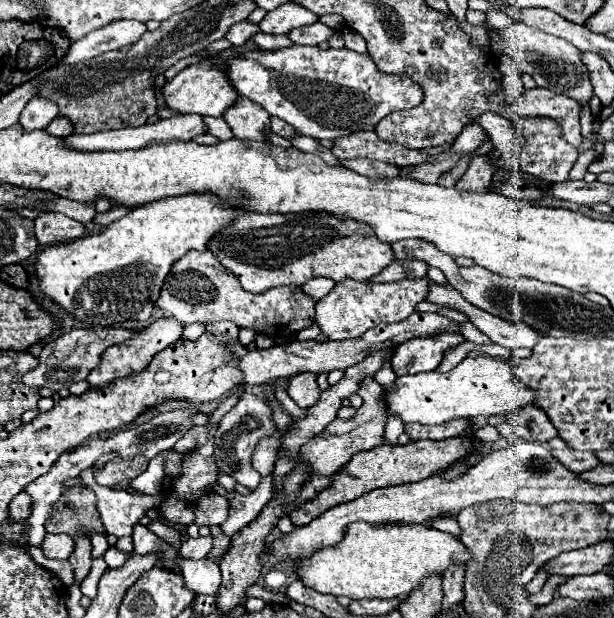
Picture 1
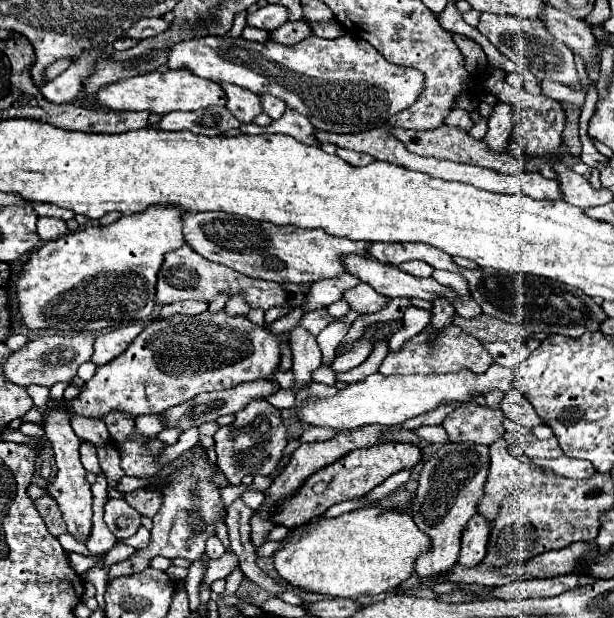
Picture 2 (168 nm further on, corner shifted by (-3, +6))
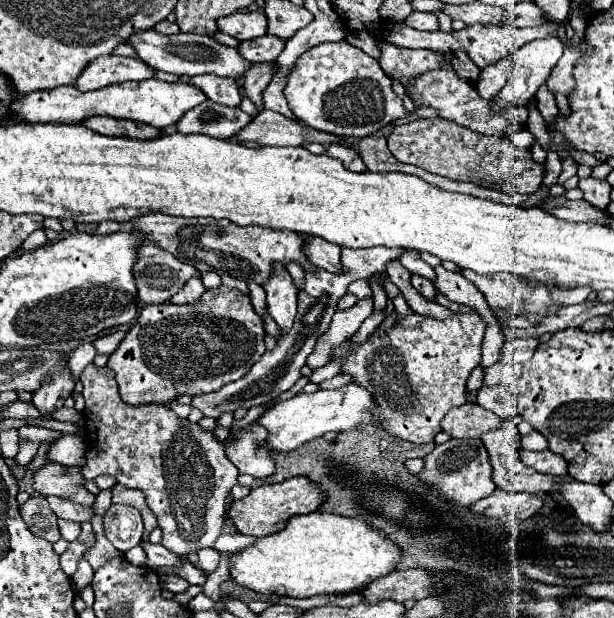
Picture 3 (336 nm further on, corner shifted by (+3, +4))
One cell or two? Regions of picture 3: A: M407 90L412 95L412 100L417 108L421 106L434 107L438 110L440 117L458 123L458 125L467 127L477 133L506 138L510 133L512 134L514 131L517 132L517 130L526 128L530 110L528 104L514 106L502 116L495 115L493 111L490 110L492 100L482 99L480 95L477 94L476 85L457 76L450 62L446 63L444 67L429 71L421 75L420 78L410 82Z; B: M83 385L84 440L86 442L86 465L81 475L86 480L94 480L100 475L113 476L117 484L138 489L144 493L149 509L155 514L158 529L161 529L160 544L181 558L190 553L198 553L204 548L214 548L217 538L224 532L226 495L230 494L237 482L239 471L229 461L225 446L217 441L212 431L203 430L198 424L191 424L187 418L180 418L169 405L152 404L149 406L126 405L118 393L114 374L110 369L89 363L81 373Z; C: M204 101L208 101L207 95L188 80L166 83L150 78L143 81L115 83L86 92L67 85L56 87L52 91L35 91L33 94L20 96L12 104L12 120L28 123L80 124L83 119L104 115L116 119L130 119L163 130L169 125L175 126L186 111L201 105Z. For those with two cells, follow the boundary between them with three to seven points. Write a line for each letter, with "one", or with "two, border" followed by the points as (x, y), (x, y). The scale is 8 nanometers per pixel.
A: one
B: one
C: one

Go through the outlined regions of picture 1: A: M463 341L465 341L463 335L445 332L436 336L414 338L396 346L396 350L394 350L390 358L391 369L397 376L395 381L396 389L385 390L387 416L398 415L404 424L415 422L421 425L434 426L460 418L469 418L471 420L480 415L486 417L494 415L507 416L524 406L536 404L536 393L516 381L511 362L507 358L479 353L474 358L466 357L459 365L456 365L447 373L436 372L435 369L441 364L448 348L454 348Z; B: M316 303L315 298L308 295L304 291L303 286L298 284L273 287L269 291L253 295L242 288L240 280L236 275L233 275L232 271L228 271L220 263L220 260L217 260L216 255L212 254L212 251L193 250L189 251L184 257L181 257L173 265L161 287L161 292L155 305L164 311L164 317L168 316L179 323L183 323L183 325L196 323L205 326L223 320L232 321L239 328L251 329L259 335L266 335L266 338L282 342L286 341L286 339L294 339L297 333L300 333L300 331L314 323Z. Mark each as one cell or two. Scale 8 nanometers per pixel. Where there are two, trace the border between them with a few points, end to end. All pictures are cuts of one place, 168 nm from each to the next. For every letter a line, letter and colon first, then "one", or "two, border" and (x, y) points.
A: two, border (434, 370), (406, 373), (397, 377)
B: one

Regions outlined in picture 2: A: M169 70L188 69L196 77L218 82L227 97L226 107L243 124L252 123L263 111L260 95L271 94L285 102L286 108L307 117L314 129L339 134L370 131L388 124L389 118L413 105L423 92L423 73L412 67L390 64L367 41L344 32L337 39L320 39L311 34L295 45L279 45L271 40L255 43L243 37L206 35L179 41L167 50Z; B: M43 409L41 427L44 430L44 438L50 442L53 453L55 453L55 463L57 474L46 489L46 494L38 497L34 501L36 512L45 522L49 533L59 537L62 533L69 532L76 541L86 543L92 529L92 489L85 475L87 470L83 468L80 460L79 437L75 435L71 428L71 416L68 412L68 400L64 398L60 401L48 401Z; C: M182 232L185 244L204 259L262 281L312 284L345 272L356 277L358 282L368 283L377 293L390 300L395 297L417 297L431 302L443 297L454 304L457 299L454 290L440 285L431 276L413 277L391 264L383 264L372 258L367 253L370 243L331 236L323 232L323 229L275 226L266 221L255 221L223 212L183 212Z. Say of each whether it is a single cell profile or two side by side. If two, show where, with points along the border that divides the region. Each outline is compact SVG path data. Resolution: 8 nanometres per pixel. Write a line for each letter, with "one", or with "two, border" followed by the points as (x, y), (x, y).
A: two, border (218, 82), (224, 80), (227, 83), (237, 84), (259, 95)
B: two, border (46, 494), (58, 506), (67, 531)
C: two, border (370, 256), (356, 253), (345, 254), (342, 257), (344, 271)

